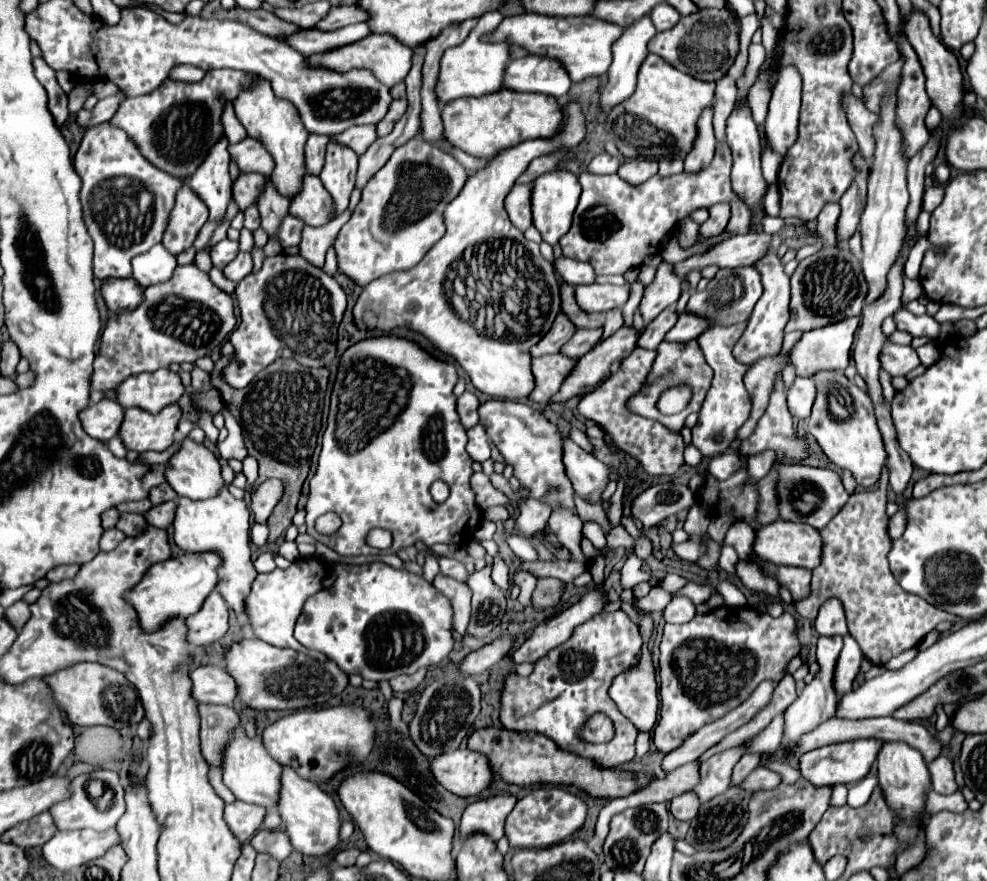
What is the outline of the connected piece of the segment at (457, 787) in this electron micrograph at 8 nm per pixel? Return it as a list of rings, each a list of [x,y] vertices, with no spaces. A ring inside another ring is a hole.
[[[469,748],[429,758],[429,770],[445,790],[457,796],[477,796],[493,778],[487,760]]]

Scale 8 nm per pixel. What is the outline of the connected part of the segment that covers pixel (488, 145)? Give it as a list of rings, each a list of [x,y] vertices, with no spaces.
[[[505,88],[479,98],[451,100],[441,108],[443,138],[469,156],[485,160],[493,158],[503,148],[521,144],[523,140],[551,136],[561,126],[561,118],[561,108],[553,96],[513,92]]]

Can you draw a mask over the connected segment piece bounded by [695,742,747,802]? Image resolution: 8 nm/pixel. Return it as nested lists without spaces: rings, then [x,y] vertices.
[[[747,742],[723,750],[701,764],[701,784],[695,788],[701,802],[709,802],[713,796],[725,792],[731,786],[733,766],[745,752],[747,752]]]

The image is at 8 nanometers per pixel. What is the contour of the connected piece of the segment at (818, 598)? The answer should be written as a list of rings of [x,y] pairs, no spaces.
[[[884,464],[881,482],[873,490],[855,492],[849,502],[839,510],[839,514],[819,530],[823,540],[821,564],[813,568],[811,594],[793,602],[795,610],[809,620],[817,618],[819,606],[829,596],[841,598],[847,614],[847,626],[853,638],[857,640],[861,652],[877,666],[887,664],[901,650],[915,648],[919,640],[931,632],[939,622],[949,620],[957,622],[957,616],[947,614],[923,598],[905,592],[893,578],[887,554],[891,548],[891,538],[887,532],[889,518],[885,514],[887,496],[885,490],[889,485],[889,471]]]

